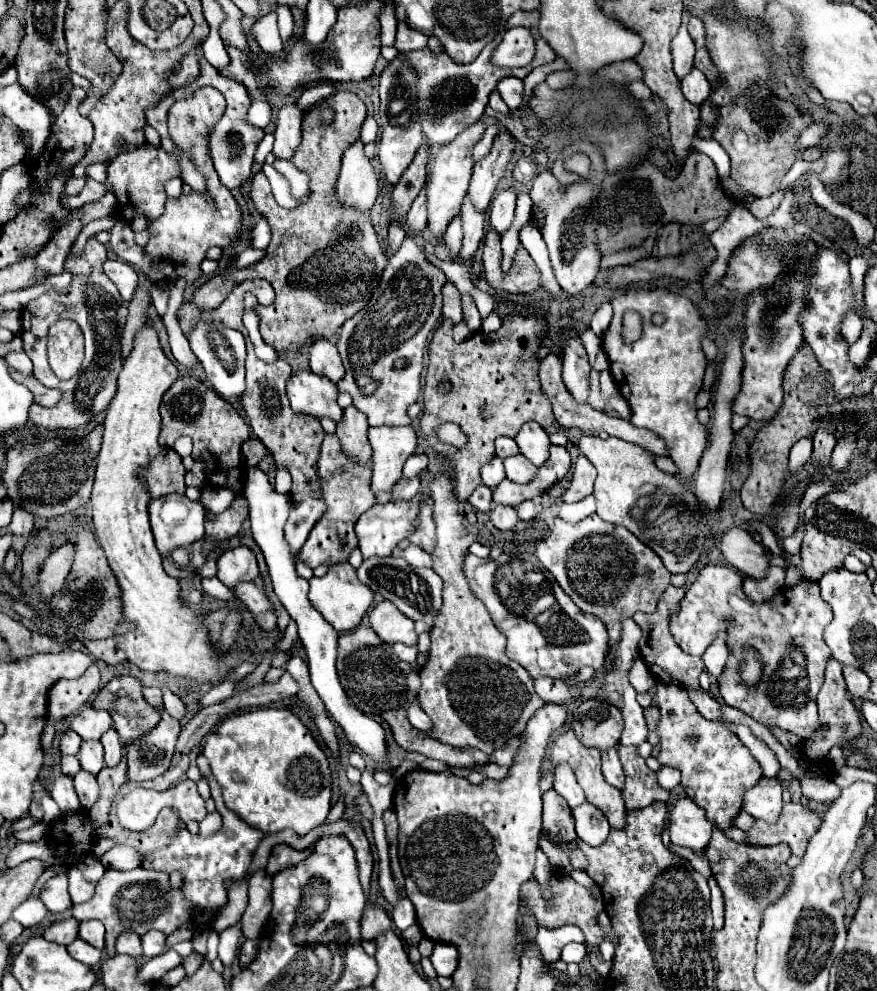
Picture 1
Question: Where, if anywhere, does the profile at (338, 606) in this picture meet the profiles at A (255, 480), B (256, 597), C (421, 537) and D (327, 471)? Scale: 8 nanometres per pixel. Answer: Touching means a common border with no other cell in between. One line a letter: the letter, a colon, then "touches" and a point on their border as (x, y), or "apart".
A: touches (319, 612)
B: apart
C: apart
D: touches (338, 562)

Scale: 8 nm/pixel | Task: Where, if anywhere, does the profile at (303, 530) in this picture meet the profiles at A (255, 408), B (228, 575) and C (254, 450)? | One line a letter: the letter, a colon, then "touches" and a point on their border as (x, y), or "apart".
A: touches (306, 498)
B: apart
C: apart

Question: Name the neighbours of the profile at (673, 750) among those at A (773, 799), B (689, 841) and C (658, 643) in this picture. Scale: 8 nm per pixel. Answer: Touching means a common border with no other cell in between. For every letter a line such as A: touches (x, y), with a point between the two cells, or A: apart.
A: touches (746, 789)
B: touches (703, 809)
C: touches (671, 683)

